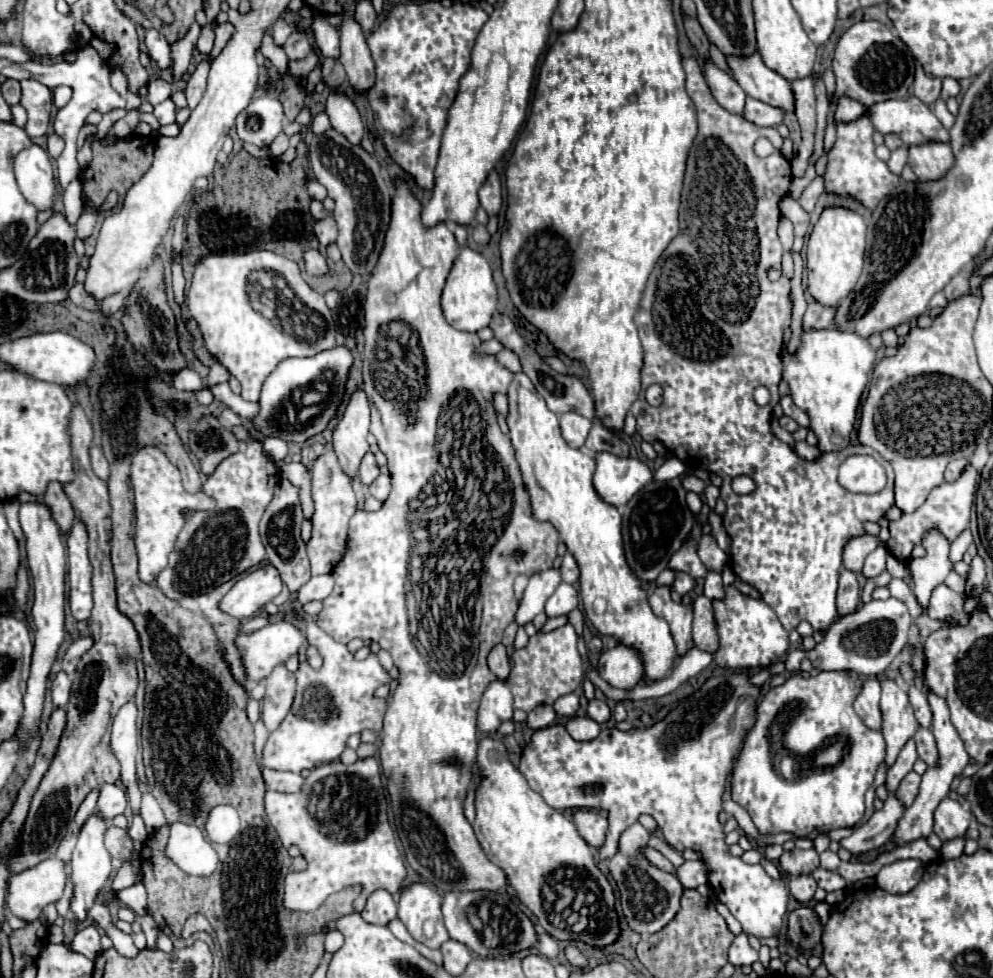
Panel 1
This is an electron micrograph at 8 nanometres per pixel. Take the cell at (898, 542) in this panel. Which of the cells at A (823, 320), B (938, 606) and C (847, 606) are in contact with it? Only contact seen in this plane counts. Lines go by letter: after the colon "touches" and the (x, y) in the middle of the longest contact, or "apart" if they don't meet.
A: apart
B: apart
C: apart

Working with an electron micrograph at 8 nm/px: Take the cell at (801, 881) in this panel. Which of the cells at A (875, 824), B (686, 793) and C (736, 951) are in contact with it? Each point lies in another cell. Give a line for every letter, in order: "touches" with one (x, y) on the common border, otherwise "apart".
A: apart
B: touches (787, 886)
C: apart

